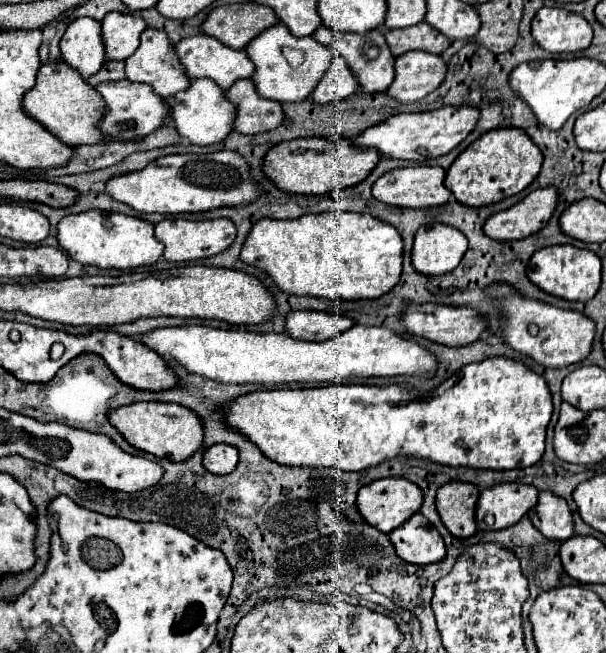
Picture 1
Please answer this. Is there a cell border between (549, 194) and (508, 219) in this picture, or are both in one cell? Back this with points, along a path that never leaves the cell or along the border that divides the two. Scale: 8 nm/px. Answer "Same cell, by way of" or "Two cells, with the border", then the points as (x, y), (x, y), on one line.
Same cell, by way of (529, 207)

